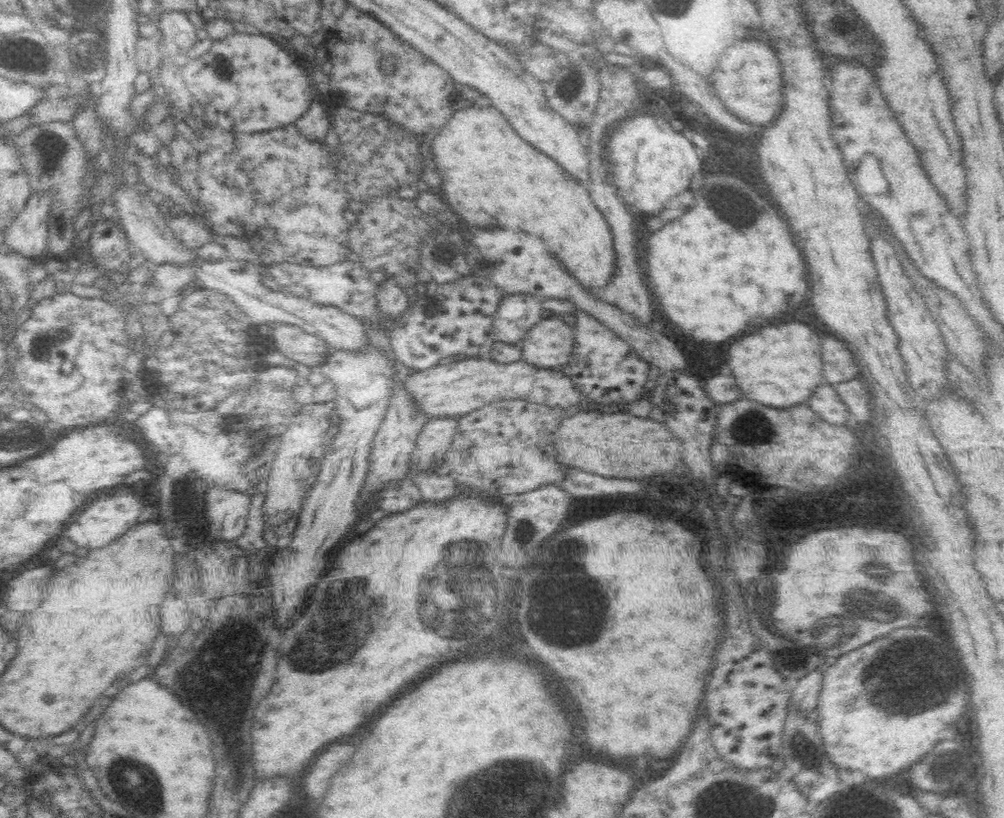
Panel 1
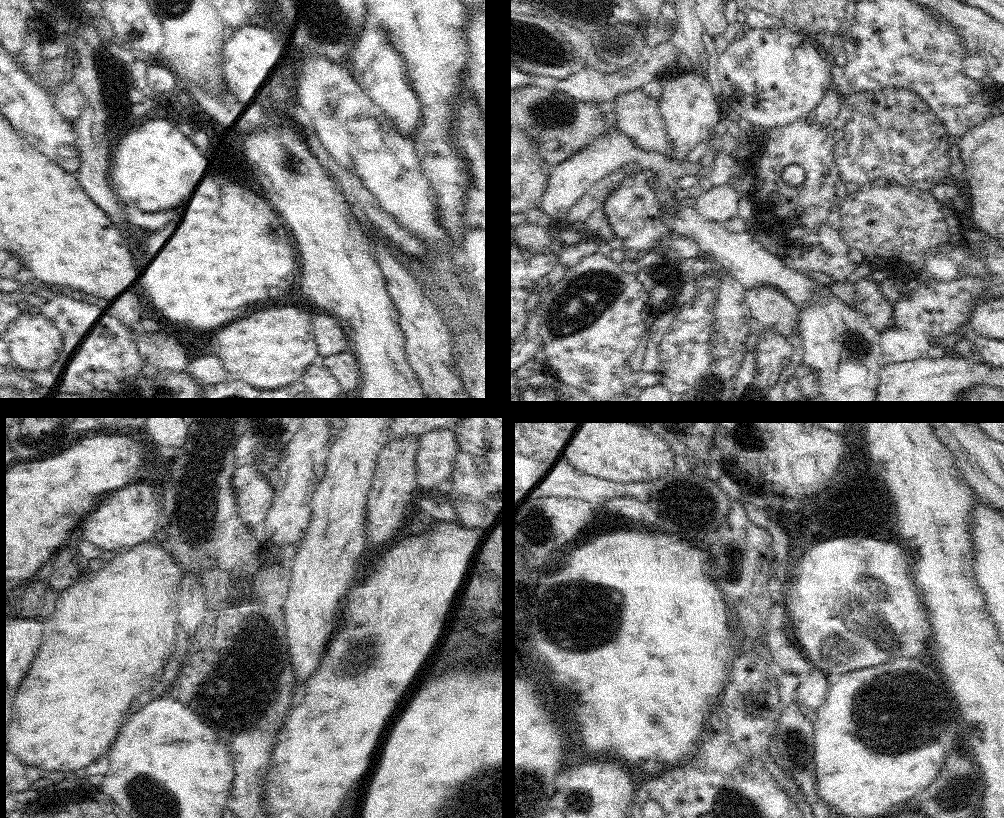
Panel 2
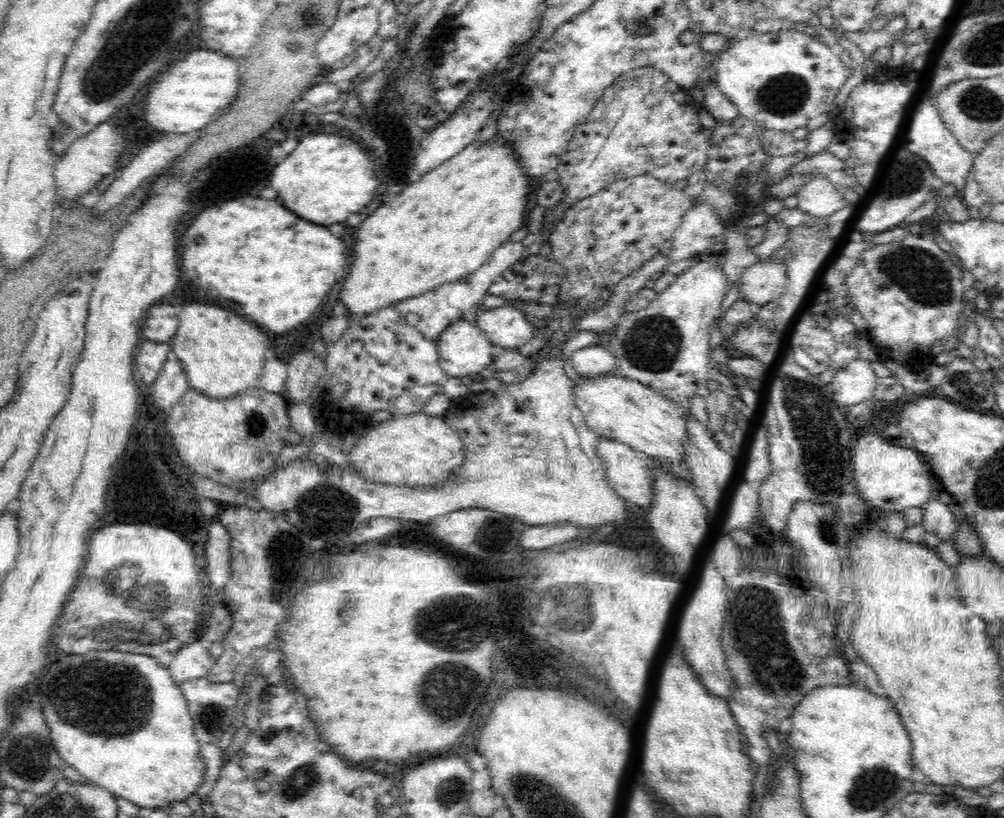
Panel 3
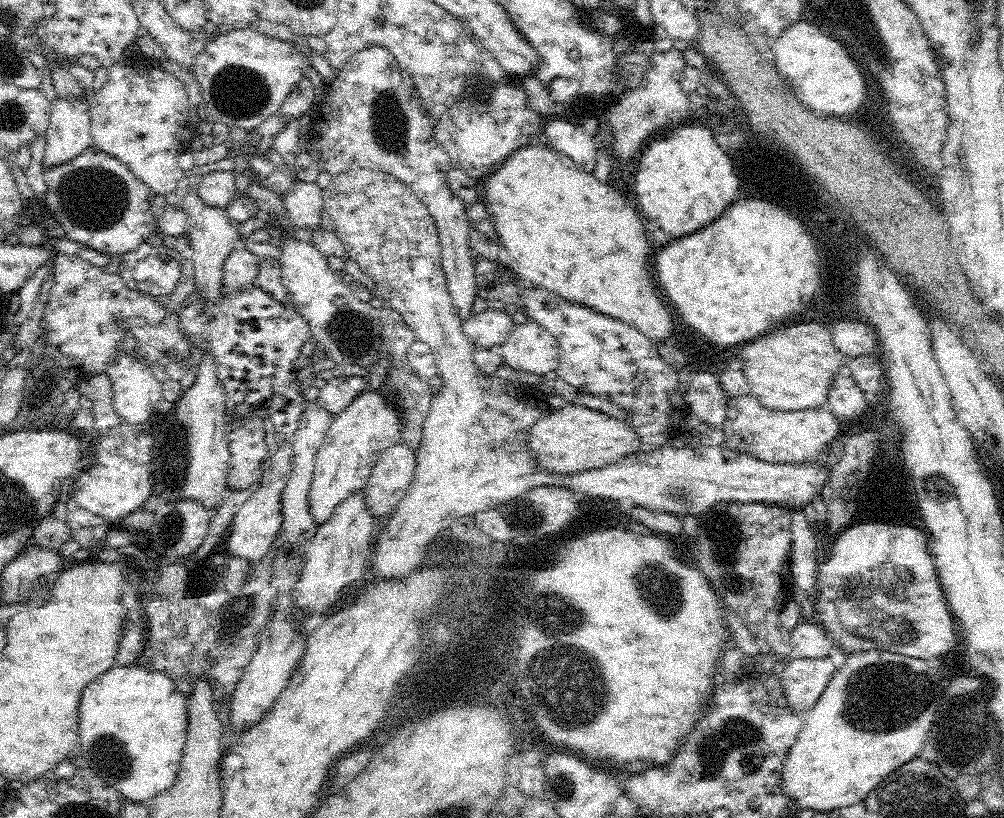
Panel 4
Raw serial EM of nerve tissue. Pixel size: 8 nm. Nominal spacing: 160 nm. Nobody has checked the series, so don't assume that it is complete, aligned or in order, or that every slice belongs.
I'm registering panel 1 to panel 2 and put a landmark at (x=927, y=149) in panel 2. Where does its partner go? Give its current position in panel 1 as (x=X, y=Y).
(x=418, y=156)

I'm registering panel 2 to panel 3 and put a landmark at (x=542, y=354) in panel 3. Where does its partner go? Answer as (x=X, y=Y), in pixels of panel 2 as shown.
(x=958, y=348)

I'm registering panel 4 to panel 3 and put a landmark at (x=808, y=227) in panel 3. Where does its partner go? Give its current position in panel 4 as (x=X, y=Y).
(x=213, y=231)

